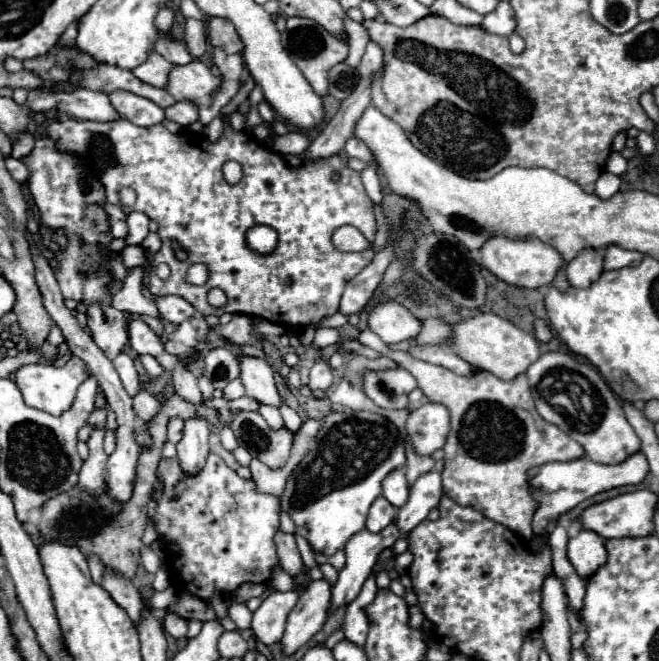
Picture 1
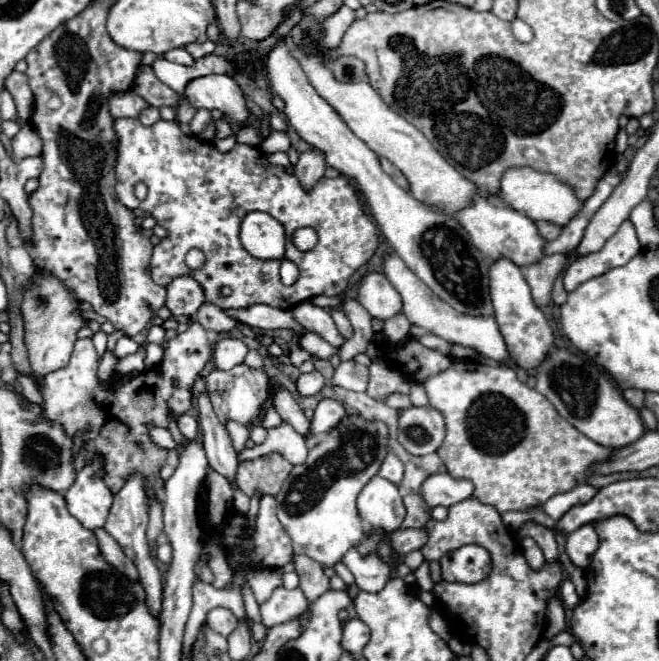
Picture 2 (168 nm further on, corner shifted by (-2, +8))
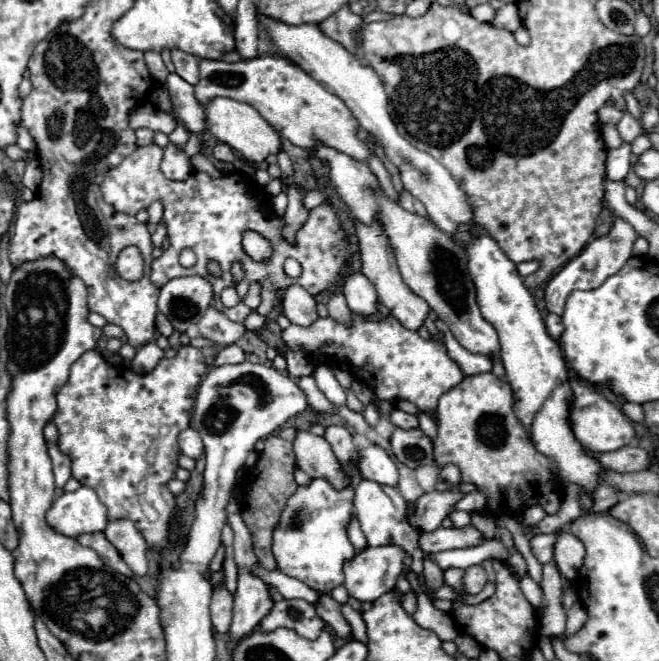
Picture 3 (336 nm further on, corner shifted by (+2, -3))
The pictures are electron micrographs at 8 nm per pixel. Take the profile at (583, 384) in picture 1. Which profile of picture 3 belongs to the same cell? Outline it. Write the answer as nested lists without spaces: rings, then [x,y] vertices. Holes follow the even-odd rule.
[[[573,378],[571,390],[573,390],[573,400],[569,406],[569,424],[575,434],[575,438],[591,452],[613,452],[623,446],[627,446],[635,438],[635,428],[627,420],[627,416],[621,412],[619,406],[609,402],[603,394],[593,390],[589,384]]]

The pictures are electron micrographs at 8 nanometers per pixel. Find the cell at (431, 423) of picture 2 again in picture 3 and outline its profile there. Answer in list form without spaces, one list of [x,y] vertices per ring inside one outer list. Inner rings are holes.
[[[395,428],[391,436],[391,448],[395,458],[409,468],[433,464],[433,442],[421,428]]]

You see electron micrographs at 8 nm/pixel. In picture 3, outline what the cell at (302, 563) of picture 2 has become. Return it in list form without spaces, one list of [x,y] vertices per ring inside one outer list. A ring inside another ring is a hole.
[[[319,594],[319,600],[315,604],[315,612],[323,622],[327,622],[337,632],[337,636],[341,636],[345,640],[351,636],[351,626],[341,616],[339,602],[335,602],[329,594]]]

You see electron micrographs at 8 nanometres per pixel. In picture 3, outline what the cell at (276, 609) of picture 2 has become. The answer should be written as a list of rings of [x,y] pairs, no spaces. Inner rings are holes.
[[[281,600],[275,602],[271,612],[261,620],[263,632],[273,632],[277,628],[295,630],[299,636],[315,640],[323,630],[325,622],[317,618],[313,604],[305,600]]]

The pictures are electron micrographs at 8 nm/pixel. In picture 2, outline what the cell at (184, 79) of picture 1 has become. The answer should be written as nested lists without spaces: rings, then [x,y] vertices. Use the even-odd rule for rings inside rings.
[[[207,75],[191,81],[185,89],[187,101],[195,109],[219,109],[229,117],[231,123],[247,123],[249,109],[245,101],[245,93],[235,83],[233,77],[227,75]]]

